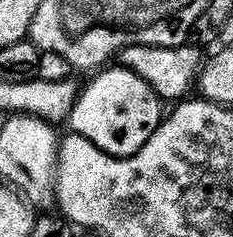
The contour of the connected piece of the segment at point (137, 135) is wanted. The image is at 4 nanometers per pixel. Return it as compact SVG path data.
M112 66L97 70L93 74L96 76L85 87L83 84L82 90L77 94L76 104L72 106L71 130L86 137L106 153L132 155L142 149L142 145L146 145L154 129L162 122L162 100L154 88L142 81L142 77L125 67Z

